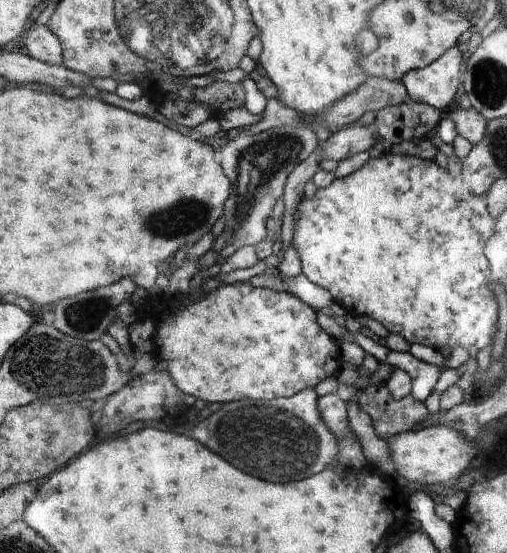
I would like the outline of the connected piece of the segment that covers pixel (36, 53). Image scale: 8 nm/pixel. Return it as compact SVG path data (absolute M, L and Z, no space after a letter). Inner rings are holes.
M33 24L27 34L26 52L28 55L38 62L46 62L52 66L62 65L62 45L46 25Z

